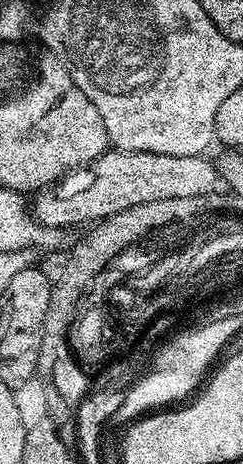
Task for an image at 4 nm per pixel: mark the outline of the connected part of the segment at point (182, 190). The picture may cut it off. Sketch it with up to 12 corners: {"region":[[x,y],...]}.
{"region":[[108,149],[34,196],[44,227],[223,191],[203,155]]}

